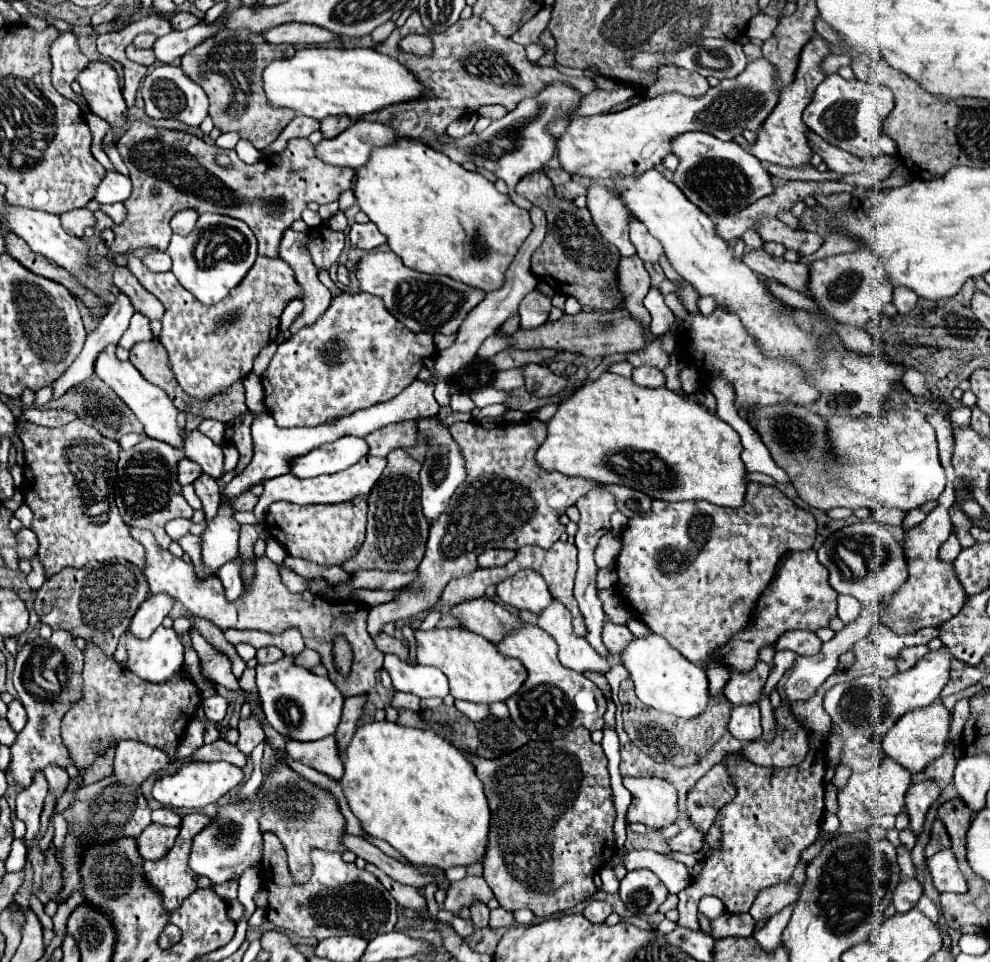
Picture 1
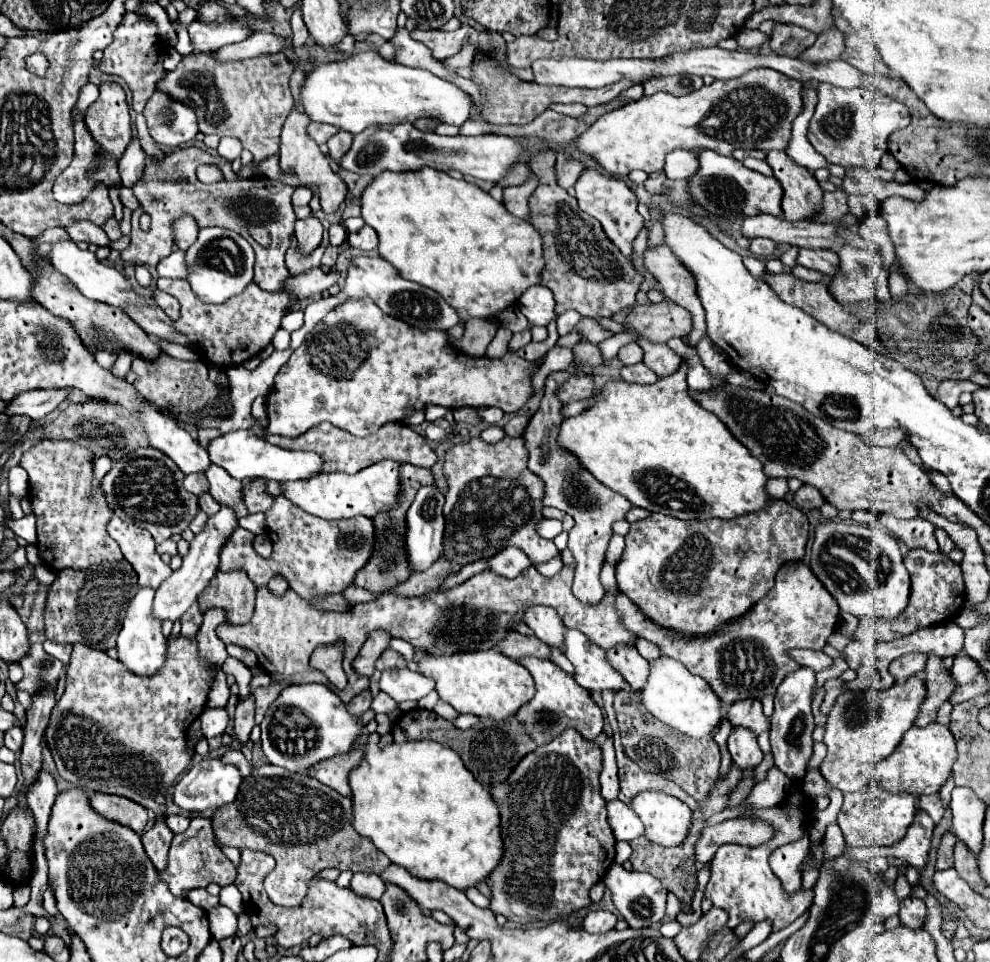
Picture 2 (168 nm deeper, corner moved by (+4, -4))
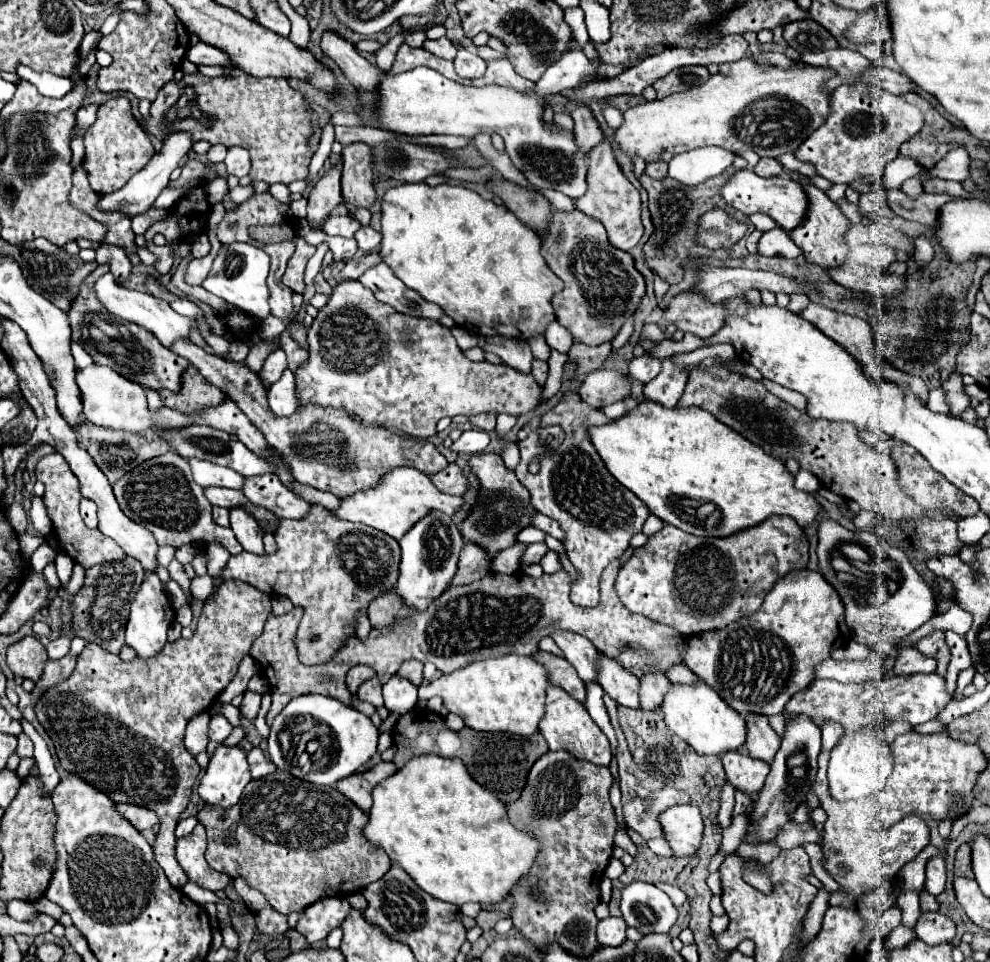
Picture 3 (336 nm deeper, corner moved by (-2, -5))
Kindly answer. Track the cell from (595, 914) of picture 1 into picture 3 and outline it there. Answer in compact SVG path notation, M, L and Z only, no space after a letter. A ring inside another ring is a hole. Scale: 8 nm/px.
M609 916L609 918L599 920L599 924L597 924L597 940L599 940L599 944L603 944L603 946L619 946L625 940L625 928L627 928L627 924L625 924L623 918Z

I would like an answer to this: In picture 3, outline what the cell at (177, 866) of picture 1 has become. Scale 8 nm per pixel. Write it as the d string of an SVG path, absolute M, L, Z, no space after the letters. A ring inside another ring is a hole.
M197 824L193 828L193 834L177 840L177 848L175 848L177 850L177 862L185 870L189 882L195 882L195 884L199 884L199 886L203 886L205 890L211 890L211 892L223 890L223 888L229 886L231 876L221 874L207 864L205 848L207 848L205 826Z

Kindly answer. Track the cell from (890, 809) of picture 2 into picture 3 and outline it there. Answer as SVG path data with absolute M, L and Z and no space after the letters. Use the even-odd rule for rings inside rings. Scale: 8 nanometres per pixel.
M829 752L819 754L819 772L815 782L811 784L811 792L819 798L821 808L827 812L827 822L825 822L825 840L829 840L835 848L839 848L839 854L831 854L829 850L825 852L825 866L829 874L841 884L841 888L863 894L871 890L879 878L891 876L895 878L899 868L907 862L911 862L927 844L929 844L929 828L923 818L917 818L917 814L907 814L905 820L899 820L887 830L881 832L859 832L859 820L851 816L851 800L837 802L829 798L829 782L827 782L827 762L829 762Z

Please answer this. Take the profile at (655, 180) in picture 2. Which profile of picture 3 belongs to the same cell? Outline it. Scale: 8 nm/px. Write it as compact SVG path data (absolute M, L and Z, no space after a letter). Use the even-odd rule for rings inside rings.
M653 162L653 164L647 164L645 168L645 174L649 174L651 178L667 178L667 164L665 162Z

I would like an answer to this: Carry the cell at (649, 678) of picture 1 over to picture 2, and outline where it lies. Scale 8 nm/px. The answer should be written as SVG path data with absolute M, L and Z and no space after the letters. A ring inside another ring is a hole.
M661 657L655 663L651 663L651 675L647 679L641 697L643 697L643 705L655 719L663 721L671 729L691 739L713 735L719 723L723 721L723 703L707 685L707 681L689 673L683 663L669 657Z

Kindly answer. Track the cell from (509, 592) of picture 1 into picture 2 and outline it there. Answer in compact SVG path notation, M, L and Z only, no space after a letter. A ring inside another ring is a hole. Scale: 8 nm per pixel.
M545 605L531 607L525 613L525 623L535 631L535 635L543 643L557 647L561 653L565 653L565 631L567 631L567 627L563 625L563 621L555 613L555 609L545 607Z

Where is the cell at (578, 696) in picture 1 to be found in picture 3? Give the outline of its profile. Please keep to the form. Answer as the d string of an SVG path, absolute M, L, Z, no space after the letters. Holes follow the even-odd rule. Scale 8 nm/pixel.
M549 682L549 686L547 686L545 714L539 722L539 730L551 750L569 750L575 758L585 758L597 766L609 766L609 762L613 758L607 736L587 714L585 706L581 702L577 702L571 694L565 694L565 690L561 690L561 686L555 686L553 682Z

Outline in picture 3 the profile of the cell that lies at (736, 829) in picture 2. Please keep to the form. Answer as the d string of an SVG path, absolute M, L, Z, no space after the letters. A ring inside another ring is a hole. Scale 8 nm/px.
M789 820L787 826L781 826L781 834L777 834L777 838L773 838L771 844L779 846L781 850L789 850L805 842L817 842L817 844L821 842L821 832L817 830L817 826L813 822L797 824Z

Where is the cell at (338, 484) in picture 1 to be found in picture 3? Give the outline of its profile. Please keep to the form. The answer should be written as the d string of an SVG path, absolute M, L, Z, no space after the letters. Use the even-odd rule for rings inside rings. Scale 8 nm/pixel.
M399 466L397 470L385 474L385 478L381 478L381 482L375 488L359 490L357 494L339 498L339 508L331 510L331 514L335 518L341 518L341 520L361 522L361 524L367 524L371 528L383 530L385 534L389 534L395 540L399 540L419 518L423 518L433 508L441 510L445 514L453 514L461 504L463 504L461 498L439 492L429 482L429 476L421 474L419 470L413 470L413 468L407 468L407 466Z

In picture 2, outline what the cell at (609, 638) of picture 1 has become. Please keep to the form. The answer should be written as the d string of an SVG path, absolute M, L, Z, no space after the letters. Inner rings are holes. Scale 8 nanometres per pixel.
M617 645L607 651L613 669L617 669L633 691L643 691L649 677L649 663L637 653L637 649L627 649L627 645Z

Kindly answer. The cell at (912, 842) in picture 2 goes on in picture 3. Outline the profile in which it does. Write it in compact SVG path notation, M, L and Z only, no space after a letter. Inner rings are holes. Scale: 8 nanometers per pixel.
M933 856L927 860L927 880L925 890L933 896L943 892L945 888L945 860L941 856Z

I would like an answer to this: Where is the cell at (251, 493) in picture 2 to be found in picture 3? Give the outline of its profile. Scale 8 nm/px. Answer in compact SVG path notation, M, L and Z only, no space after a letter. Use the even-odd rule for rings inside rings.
M275 474L247 478L243 494L255 506L273 510L277 518L303 518L309 510L309 504L297 498L285 484L281 484Z

